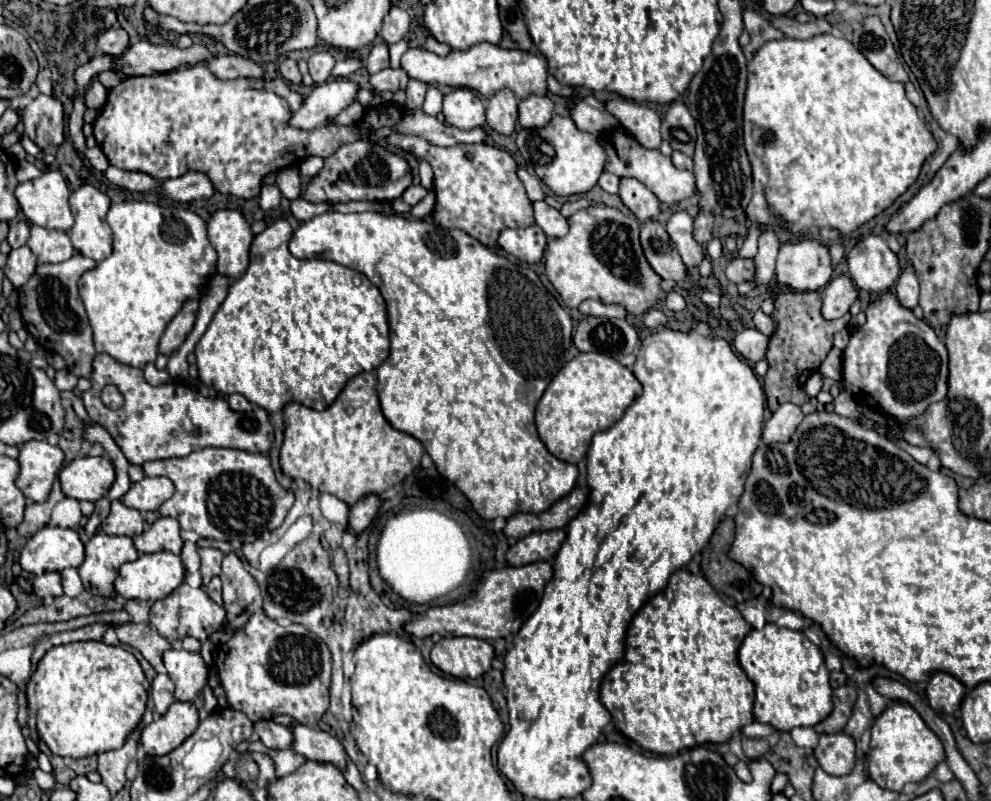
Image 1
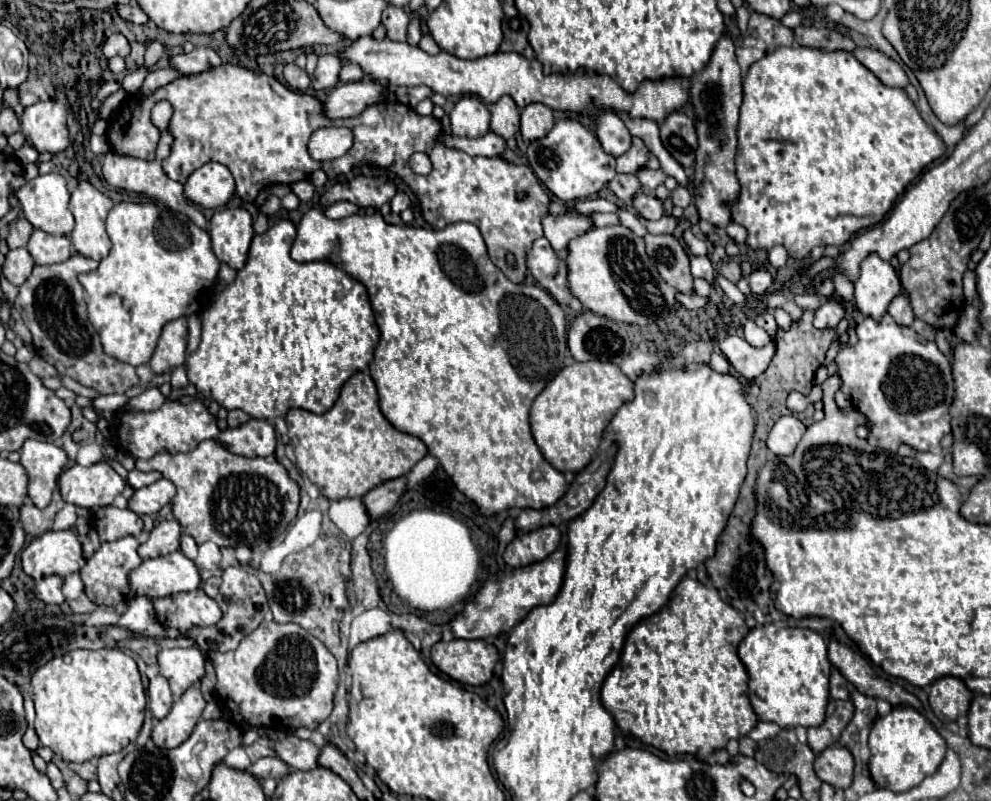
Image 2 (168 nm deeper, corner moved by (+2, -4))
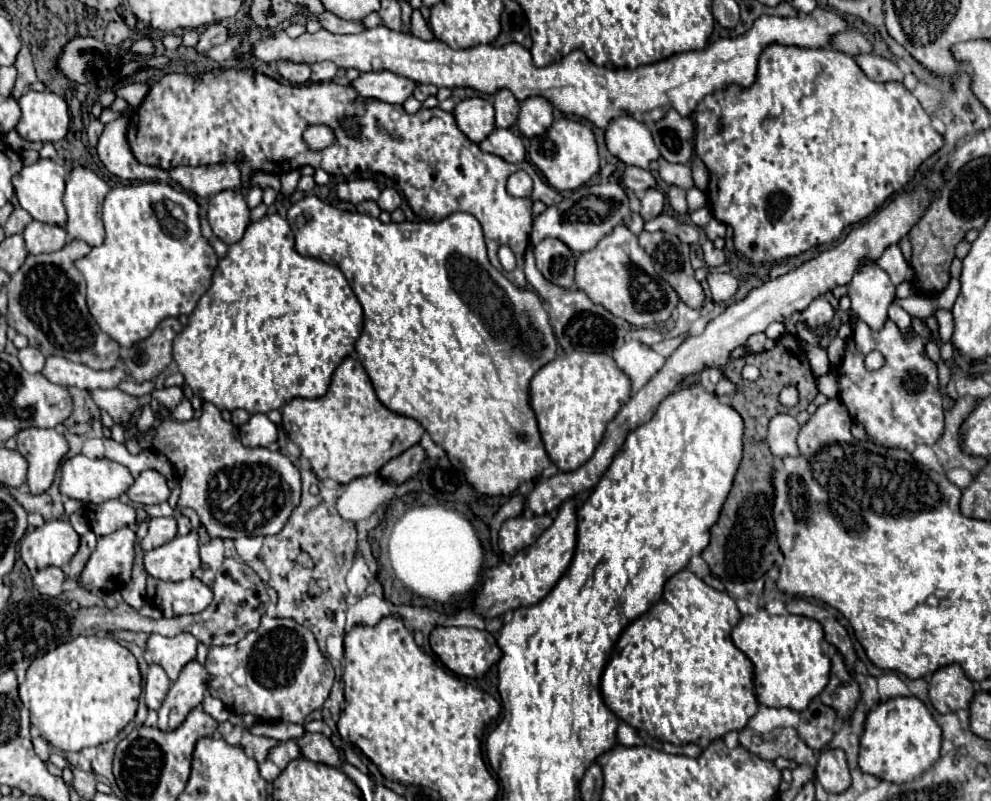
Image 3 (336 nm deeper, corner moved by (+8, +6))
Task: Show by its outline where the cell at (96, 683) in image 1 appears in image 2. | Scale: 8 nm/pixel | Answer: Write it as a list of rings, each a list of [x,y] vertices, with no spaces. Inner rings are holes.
[[[76,649],[62,657],[56,657],[42,665],[30,683],[30,693],[36,707],[36,733],[40,743],[54,751],[56,757],[72,763],[84,763],[92,757],[102,757],[108,753],[122,751],[128,743],[136,741],[138,731],[144,723],[146,693],[136,661],[124,655],[120,649]]]

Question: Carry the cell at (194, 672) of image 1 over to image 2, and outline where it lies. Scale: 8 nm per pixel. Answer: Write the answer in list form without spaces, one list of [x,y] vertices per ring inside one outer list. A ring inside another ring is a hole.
[[[162,647],[158,653],[158,665],[160,675],[168,679],[170,689],[174,693],[174,699],[180,699],[180,695],[200,683],[205,675],[205,661],[203,653],[196,647]]]

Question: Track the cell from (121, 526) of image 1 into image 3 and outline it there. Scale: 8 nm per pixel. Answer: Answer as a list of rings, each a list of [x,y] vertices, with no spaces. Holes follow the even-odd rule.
[[[108,499],[96,505],[94,511],[90,513],[90,527],[98,537],[114,533],[122,527],[134,527],[134,525],[136,525],[134,507],[122,503],[120,499]]]

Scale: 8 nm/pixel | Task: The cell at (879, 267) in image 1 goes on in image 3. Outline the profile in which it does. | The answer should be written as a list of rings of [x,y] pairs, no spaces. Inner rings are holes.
[[[862,261],[848,283],[848,297],[852,299],[852,311],[870,329],[880,329],[886,321],[888,305],[896,299],[894,285],[884,269],[876,261]]]

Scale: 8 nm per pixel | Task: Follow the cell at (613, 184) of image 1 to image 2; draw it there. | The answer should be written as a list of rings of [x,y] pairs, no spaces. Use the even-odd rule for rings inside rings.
[[[620,173],[608,183],[608,187],[610,187],[610,189],[614,191],[614,195],[616,195],[618,199],[622,199],[624,203],[632,203],[634,195],[642,191],[642,185],[640,185],[640,181],[638,181],[636,175],[620,175]]]

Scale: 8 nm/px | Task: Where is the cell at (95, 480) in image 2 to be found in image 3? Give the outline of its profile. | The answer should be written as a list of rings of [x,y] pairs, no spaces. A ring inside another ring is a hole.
[[[74,455],[68,461],[64,461],[60,473],[62,473],[62,477],[60,477],[60,493],[68,495],[72,499],[78,499],[82,503],[96,503],[96,505],[104,503],[108,499],[120,497],[122,493],[128,491],[128,487],[134,481],[134,477],[130,475],[130,471],[124,465],[120,465],[116,461],[110,461],[106,457],[88,459],[84,455]]]

